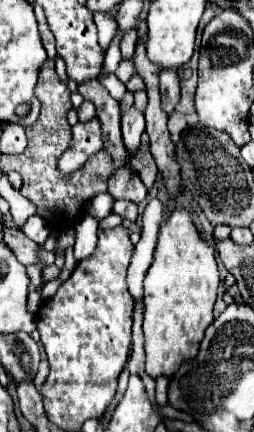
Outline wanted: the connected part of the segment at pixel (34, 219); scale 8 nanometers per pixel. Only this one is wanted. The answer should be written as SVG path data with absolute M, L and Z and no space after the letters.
M32 215L32 217L26 221L26 225L22 227L22 231L24 231L26 236L32 239L32 241L44 243L44 241L48 239L48 235L50 235L50 225L48 225L42 217Z

